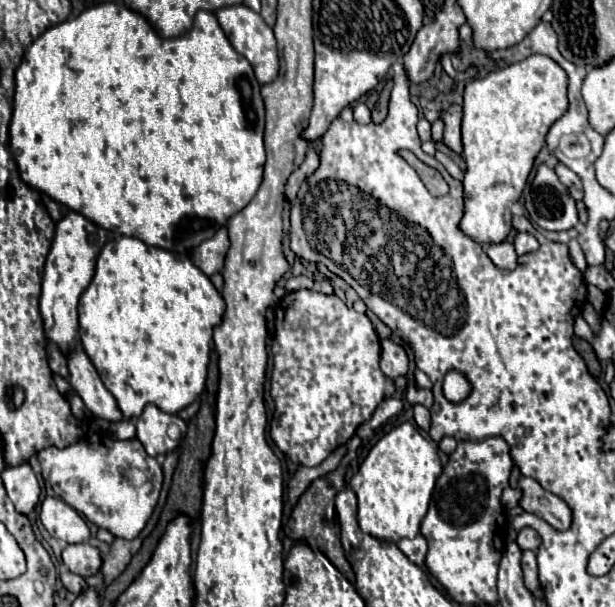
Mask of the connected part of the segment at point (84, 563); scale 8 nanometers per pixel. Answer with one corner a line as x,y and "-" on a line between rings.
71,544
63,550
63,564
83,578
95,576
101,570
101,554
91,544

